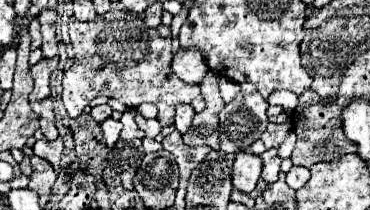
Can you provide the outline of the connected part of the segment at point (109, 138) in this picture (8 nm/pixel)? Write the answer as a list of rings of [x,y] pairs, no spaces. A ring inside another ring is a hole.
[[[108,117],[106,121],[100,123],[100,127],[102,127],[102,133],[104,133],[104,143],[114,145],[114,143],[118,141],[118,137],[120,137],[122,123],[120,123],[120,121],[114,121],[112,117]]]

